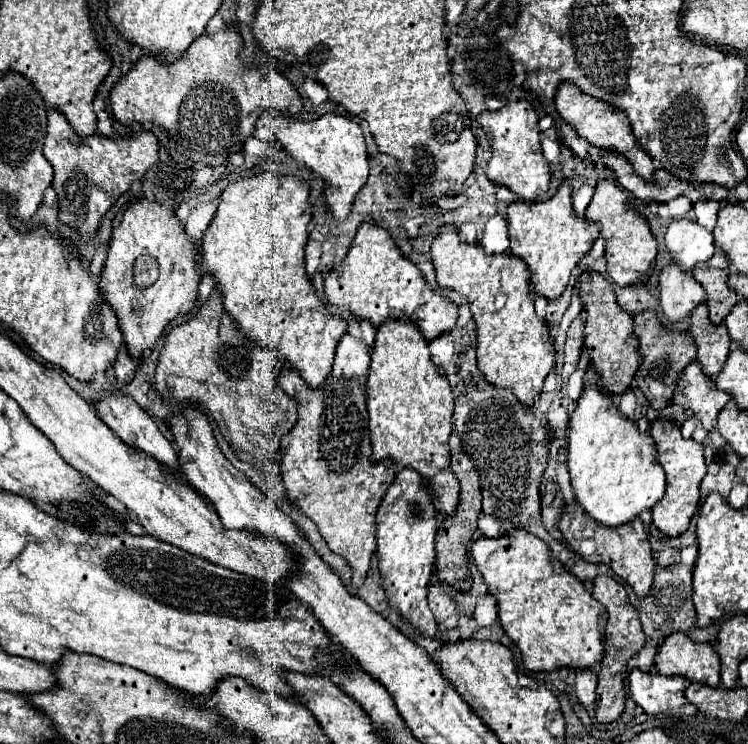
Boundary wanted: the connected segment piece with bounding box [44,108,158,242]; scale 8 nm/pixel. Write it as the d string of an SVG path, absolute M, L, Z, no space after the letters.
M48 110L48 136L44 156L54 168L54 190L60 200L60 220L82 232L84 242L92 242L102 216L134 180L142 180L146 170L158 162L158 140L152 132L134 132L136 138L104 138L100 134L78 138L60 110Z

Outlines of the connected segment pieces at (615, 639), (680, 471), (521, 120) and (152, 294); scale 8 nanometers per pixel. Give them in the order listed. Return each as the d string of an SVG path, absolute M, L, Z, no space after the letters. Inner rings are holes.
M596 576L592 586L592 596L606 606L608 610L608 626L606 626L606 654L600 662L598 672L598 704L596 704L596 718L598 722L614 722L620 718L624 710L626 700L626 676L628 676L628 660L638 654L638 650L644 646L644 632L638 618L636 608L630 604L628 594L620 582L616 582L612 576Z
M658 418L652 422L650 428L652 438L656 440L658 446L658 460L666 472L666 494L654 504L652 514L654 514L654 524L660 532L668 536L680 536L682 532L688 530L690 518L696 512L696 504L700 500L698 486L700 480L706 476L706 464L704 464L704 446L698 444L692 438L682 438L680 426L676 426L668 418Z
M528 100L508 102L496 112L482 112L476 118L492 142L492 160L486 166L486 174L494 184L508 186L522 200L534 202L546 194L550 186L550 166L542 156L540 148L540 130L538 130L538 112Z
M145 197L133 202L124 212L120 226L112 230L112 240L102 270L100 288L102 288L102 296L118 316L118 324L132 358L138 358L146 350L150 350L172 318L194 308L194 302L198 298L198 284L200 284L198 254L200 254L198 248L190 242L182 222L176 216L175 209L160 202L146 200Z

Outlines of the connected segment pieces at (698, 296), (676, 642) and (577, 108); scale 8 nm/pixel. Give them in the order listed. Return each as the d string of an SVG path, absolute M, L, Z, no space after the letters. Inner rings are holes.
M668 264L660 272L658 292L664 318L670 322L688 316L700 302L706 300L706 290L698 286L692 270L682 270L676 264Z
M684 632L670 634L656 654L660 674L682 674L692 682L720 686L720 658L710 644L696 644Z
M562 82L558 86L558 92L556 92L556 110L558 114L572 126L576 126L576 132L578 136L586 138L590 144L598 146L598 148L606 148L606 150L612 150L612 152L618 152L618 154L624 154L630 164L634 166L636 174L650 180L652 174L654 174L654 164L652 164L652 158L648 156L648 152L638 144L636 136L632 134L632 126L630 126L630 120L624 112L620 112L618 108L614 108L612 104L606 104L602 102L600 98L594 98L590 94L584 94L576 84L572 82Z

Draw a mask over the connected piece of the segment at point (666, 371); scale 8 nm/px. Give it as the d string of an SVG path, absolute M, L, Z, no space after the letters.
M644 310L634 316L634 334L640 340L640 354L642 354L642 364L636 372L634 384L644 392L648 398L650 406L654 410L662 410L668 404L668 398L676 390L678 374L696 360L696 344L694 338L690 338L684 332L676 332L666 328L654 310Z

